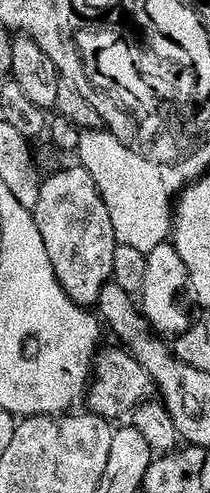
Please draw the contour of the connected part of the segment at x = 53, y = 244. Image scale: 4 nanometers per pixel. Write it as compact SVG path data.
M74 165L50 178L47 176L41 182L38 203L32 210L32 214L60 286L76 305L81 305L85 309L95 306L102 287L111 280L114 251L117 250L119 241L114 235L110 213L97 189L97 184L94 183L93 176L81 165Z

